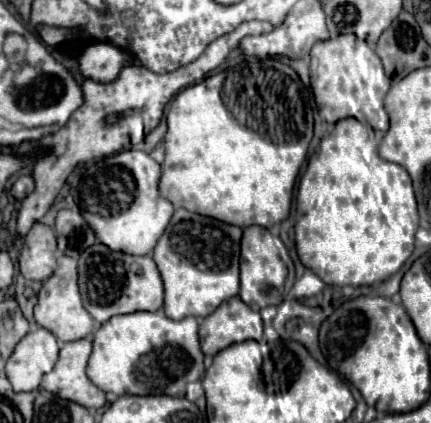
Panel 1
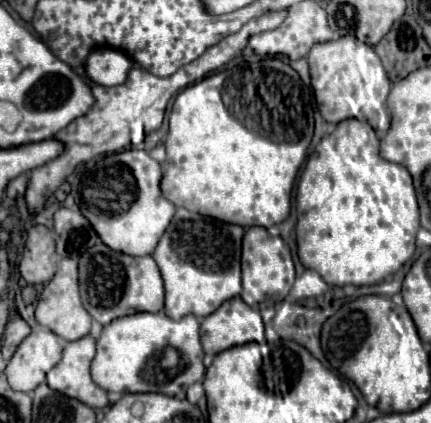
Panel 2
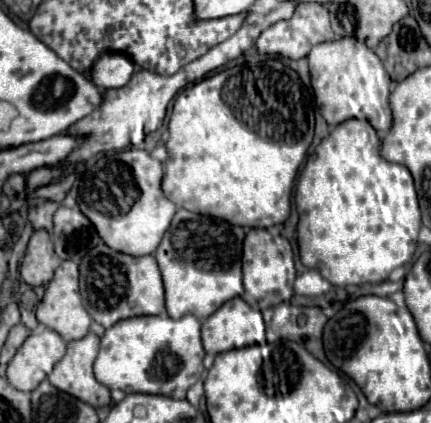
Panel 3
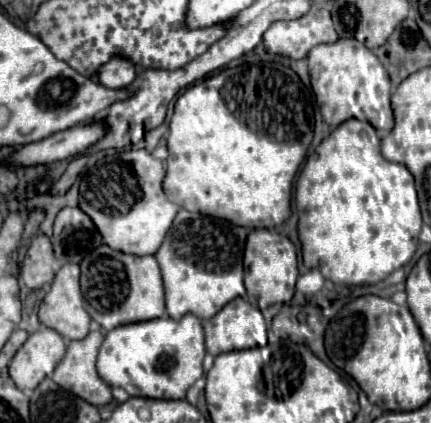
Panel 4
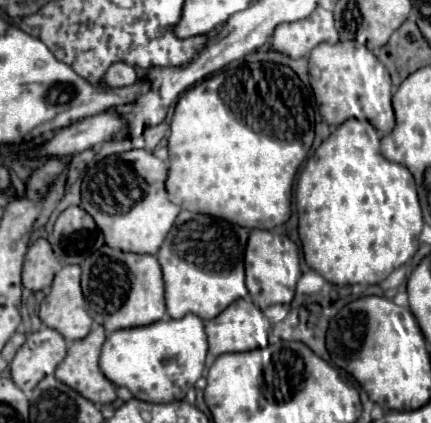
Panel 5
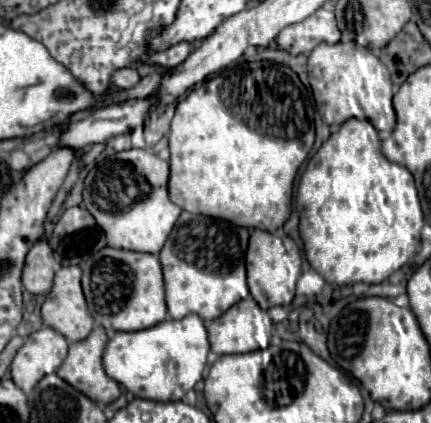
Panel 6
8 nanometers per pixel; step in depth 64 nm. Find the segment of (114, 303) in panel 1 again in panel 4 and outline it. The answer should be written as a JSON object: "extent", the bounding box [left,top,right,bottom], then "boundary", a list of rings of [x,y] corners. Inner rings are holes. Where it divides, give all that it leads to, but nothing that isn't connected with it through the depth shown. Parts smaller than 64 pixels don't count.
{"extent":[80,244,166,330],"boundary":[[[102,244],[80,262],[80,268],[84,308],[102,328],[112,330],[120,324],[154,320],[166,314],[162,276],[154,256],[132,256]]]}

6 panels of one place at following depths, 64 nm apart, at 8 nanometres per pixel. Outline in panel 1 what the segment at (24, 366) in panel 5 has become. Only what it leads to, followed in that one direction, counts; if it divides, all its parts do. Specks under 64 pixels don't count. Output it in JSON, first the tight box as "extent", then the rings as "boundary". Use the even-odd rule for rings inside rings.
{"extent":[6,330,58,392],"boundary":[[[46,330],[28,332],[14,348],[6,362],[6,376],[16,392],[32,392],[40,386],[42,376],[50,372],[58,360],[58,340]]]}

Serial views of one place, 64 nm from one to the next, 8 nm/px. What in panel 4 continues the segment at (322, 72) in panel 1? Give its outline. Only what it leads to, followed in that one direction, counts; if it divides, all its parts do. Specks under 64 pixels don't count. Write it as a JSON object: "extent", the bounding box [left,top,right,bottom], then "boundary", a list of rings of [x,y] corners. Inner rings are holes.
{"extent":[306,38,394,132],"boundary":[[[354,38],[337,40],[334,44],[318,44],[310,50],[306,62],[307,87],[312,89],[320,114],[330,126],[358,118],[368,120],[376,130],[382,132],[390,132],[394,128],[394,116],[390,108],[390,76],[364,44]]]}

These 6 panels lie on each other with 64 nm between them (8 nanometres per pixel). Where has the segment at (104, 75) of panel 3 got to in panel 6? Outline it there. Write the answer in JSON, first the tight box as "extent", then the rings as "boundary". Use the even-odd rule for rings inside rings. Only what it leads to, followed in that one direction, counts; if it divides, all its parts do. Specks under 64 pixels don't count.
{"extent":[112,68,140,90],"boundary":[[[120,68],[120,70],[114,72],[112,82],[114,82],[118,88],[128,90],[128,88],[134,88],[134,86],[140,82],[140,74],[138,74],[134,68]]]}

